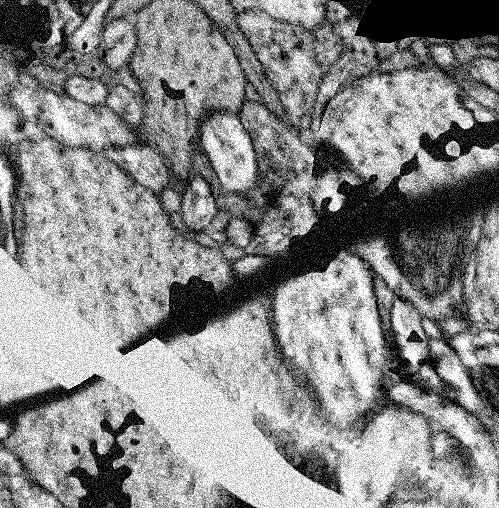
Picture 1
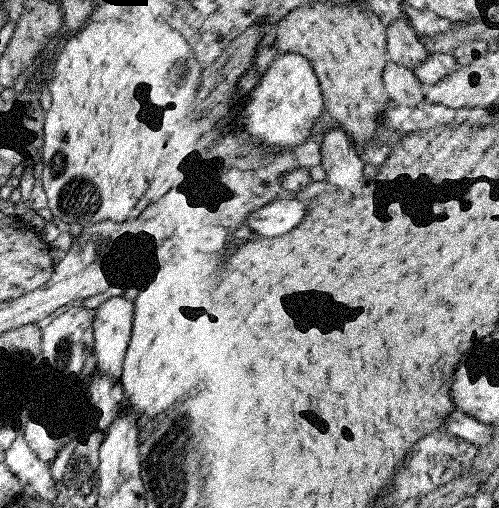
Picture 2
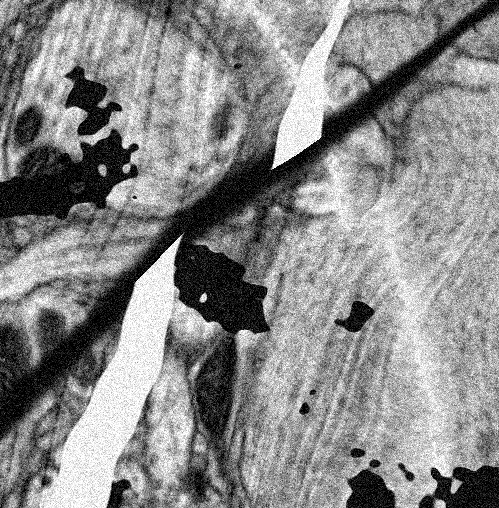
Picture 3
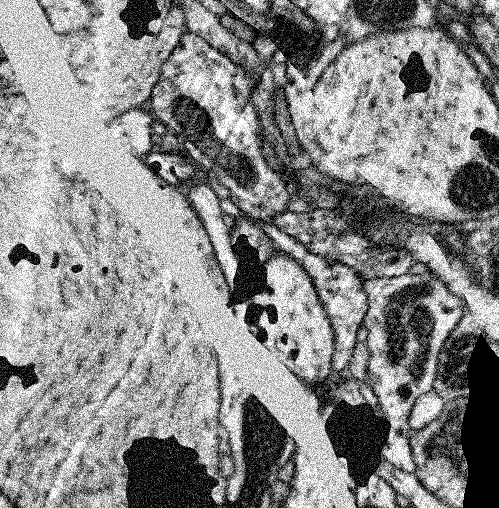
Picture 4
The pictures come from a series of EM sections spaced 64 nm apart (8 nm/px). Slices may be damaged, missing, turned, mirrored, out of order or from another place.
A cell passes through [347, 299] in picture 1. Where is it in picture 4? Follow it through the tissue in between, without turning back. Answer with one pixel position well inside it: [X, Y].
[286, 317]

